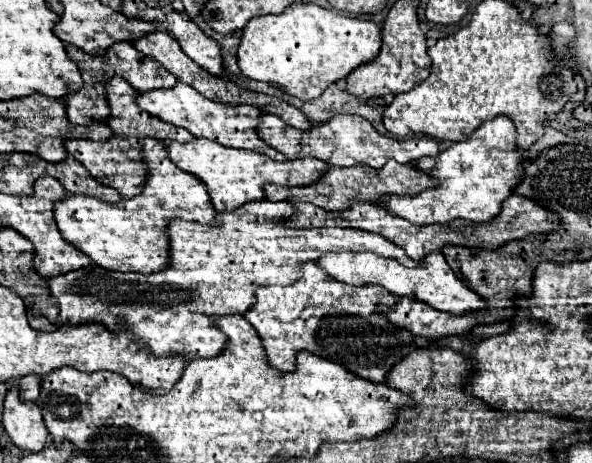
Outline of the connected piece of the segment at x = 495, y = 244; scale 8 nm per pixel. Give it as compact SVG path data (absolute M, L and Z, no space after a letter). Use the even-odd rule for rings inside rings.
M511 195L505 205L503 205L503 213L499 213L493 221L487 223L469 223L469 221L451 221L445 225L413 225L409 221L405 221L403 217L397 217L393 213L389 213L387 209L379 207L379 205L361 205L361 203L353 203L353 209L347 211L325 211L321 207L309 205L309 203L301 203L297 205L296 214L285 221L285 224L291 228L322 228L322 227L347 227L347 229L361 229L361 231L371 231L377 235L383 235L385 239L393 241L395 245L401 245L405 249L405 253L411 259L423 259L425 255L433 253L433 251L441 251L445 245L463 245L463 247L481 247L481 249L499 249L501 245L509 243L509 241L519 241L525 239L533 233L553 233L559 229L559 215L537 205L533 199L529 197L521 197L521 195Z

